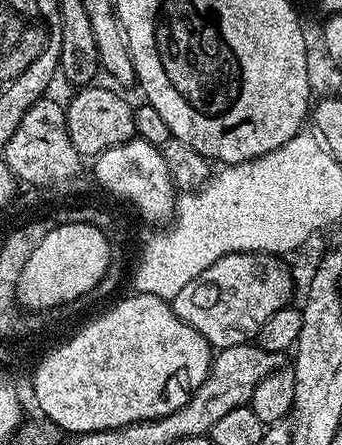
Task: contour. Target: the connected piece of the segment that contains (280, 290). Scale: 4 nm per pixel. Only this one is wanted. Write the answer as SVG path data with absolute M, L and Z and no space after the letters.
M233 253L216 260L176 294L172 301L176 316L196 328L211 348L223 350L253 343L267 320L291 305L294 278L282 262L281 257L263 253Z

